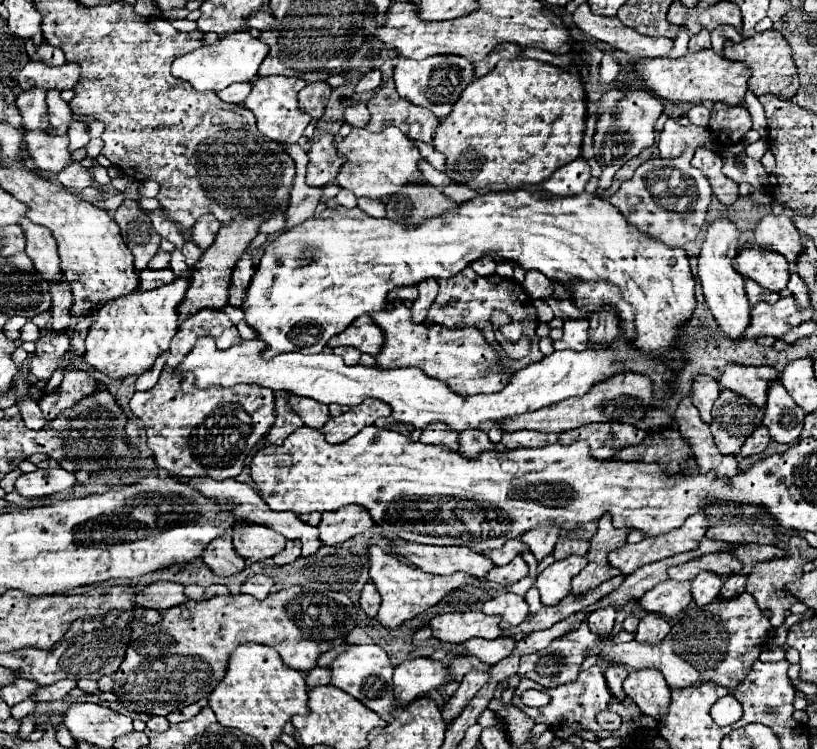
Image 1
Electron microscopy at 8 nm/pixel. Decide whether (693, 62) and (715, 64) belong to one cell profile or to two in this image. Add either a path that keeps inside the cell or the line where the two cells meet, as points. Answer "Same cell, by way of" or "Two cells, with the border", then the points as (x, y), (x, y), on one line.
Same cell, by way of (698, 67)

